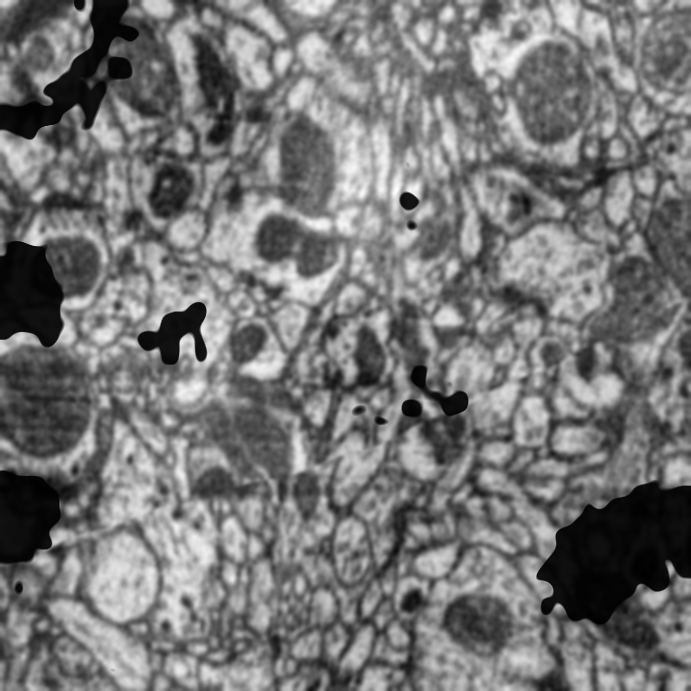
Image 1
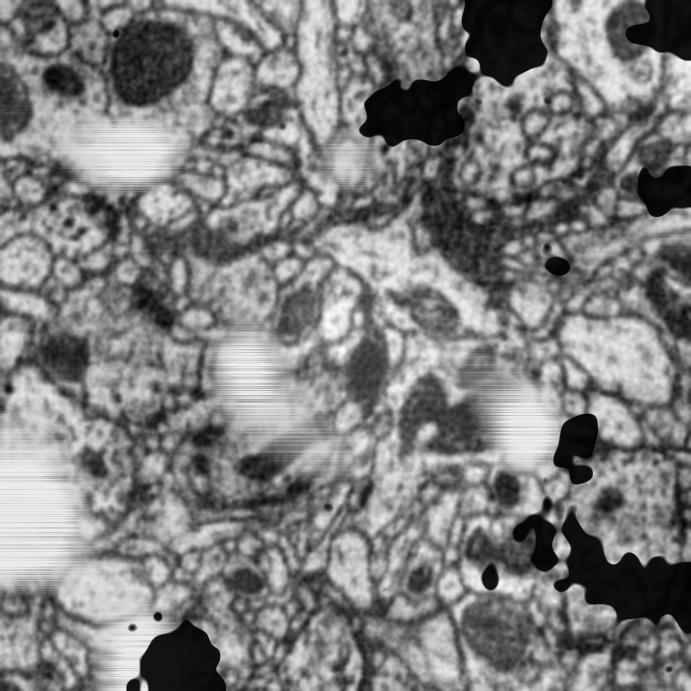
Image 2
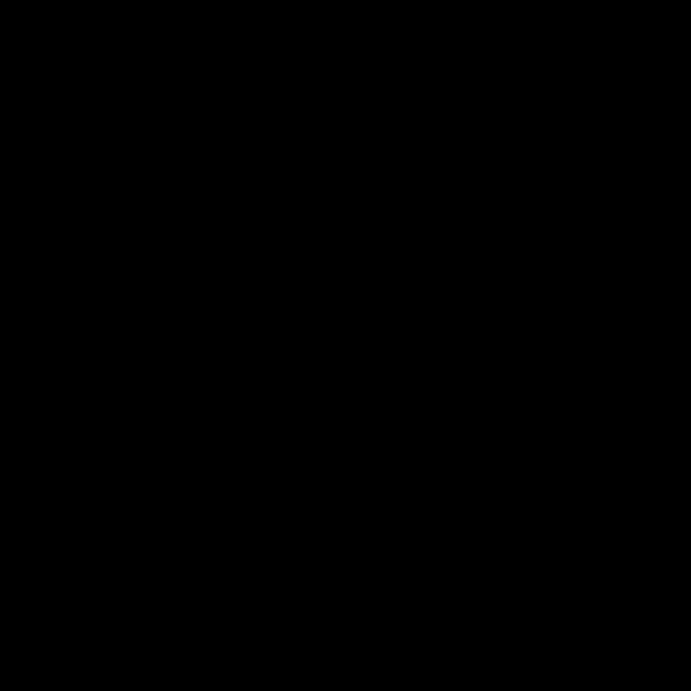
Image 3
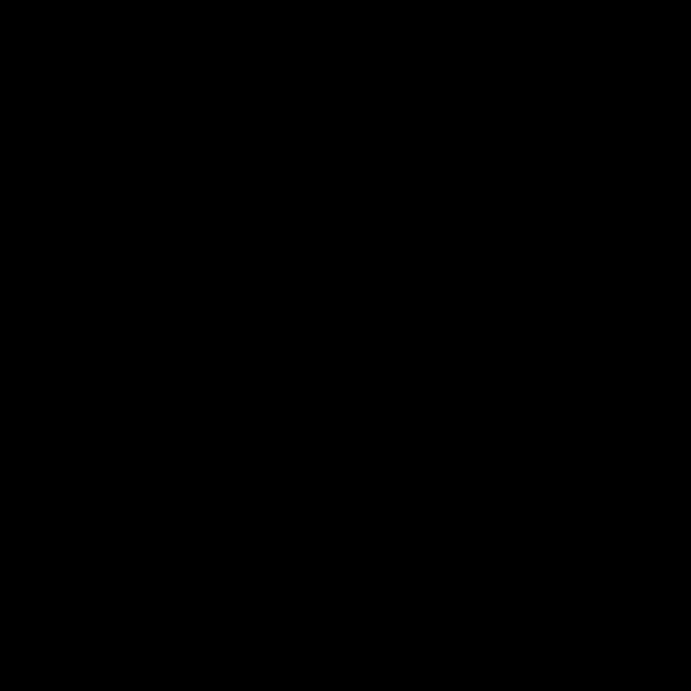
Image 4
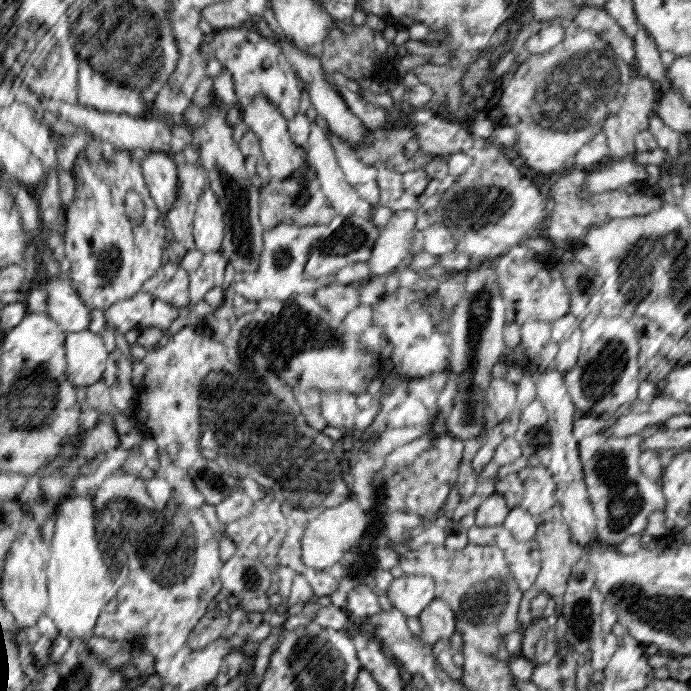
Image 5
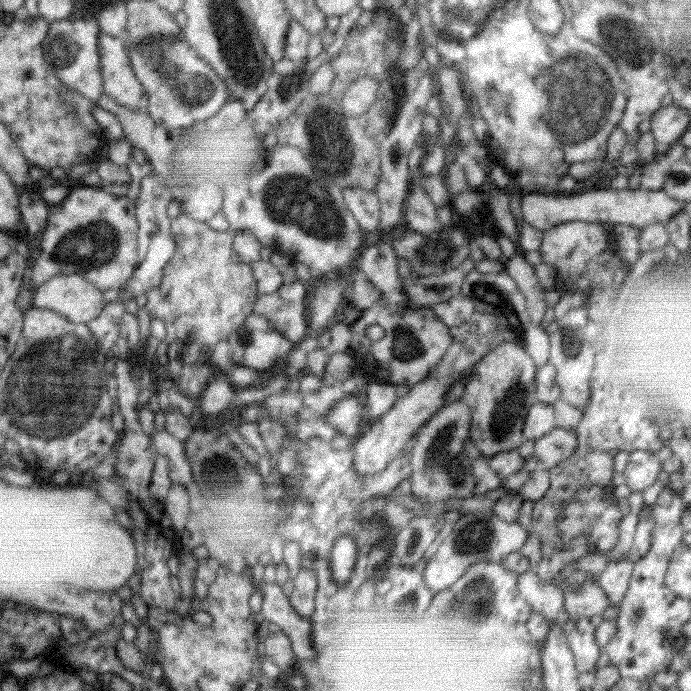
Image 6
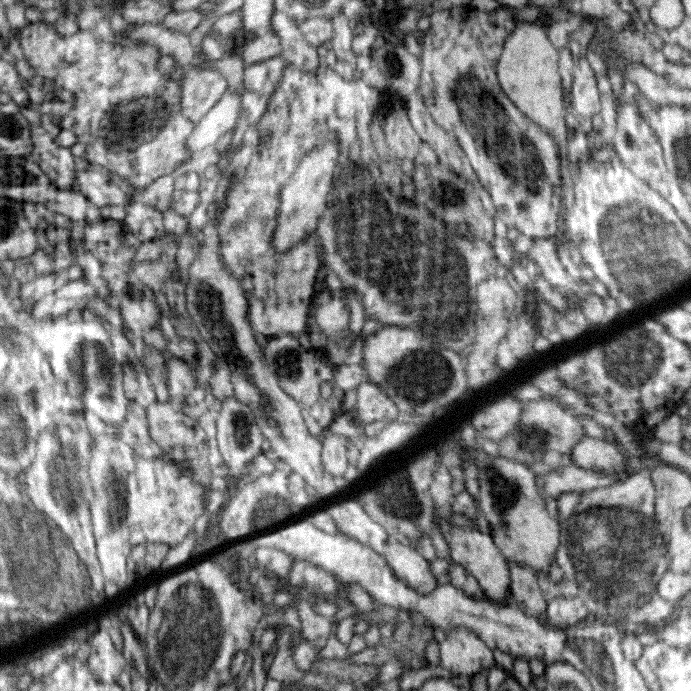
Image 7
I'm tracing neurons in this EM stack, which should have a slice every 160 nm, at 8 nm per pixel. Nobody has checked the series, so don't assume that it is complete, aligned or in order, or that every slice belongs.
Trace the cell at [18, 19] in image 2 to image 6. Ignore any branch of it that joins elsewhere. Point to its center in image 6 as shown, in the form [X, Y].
[71, 48]

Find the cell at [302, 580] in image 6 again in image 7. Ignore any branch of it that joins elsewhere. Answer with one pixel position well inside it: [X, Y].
[294, 49]

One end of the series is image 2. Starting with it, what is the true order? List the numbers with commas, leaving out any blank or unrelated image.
2, 6, 1, 7, 5

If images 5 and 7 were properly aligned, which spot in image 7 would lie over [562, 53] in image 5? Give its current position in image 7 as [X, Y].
[205, 674]

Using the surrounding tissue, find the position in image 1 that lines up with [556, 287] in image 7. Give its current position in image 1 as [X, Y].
[131, 389]

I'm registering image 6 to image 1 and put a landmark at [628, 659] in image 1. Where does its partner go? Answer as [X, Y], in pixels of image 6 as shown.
[592, 626]

